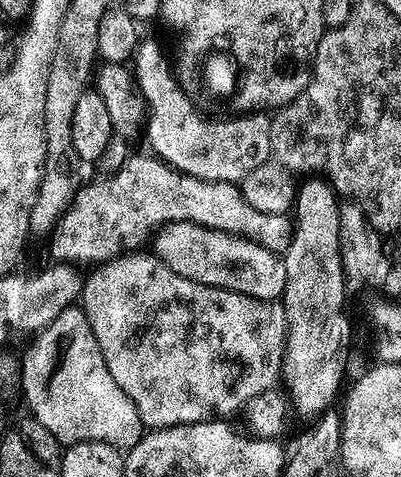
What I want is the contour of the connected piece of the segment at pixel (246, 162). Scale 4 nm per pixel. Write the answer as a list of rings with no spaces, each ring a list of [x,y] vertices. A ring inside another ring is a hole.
[[[156,39],[139,41],[132,59],[132,73],[144,103],[144,134],[146,130],[149,149],[153,157],[162,159],[173,170],[204,182],[238,184],[252,168],[271,161],[270,118],[262,112],[242,112],[213,122],[210,119],[213,117],[203,113],[195,99],[183,90],[171,56],[162,51]]]

